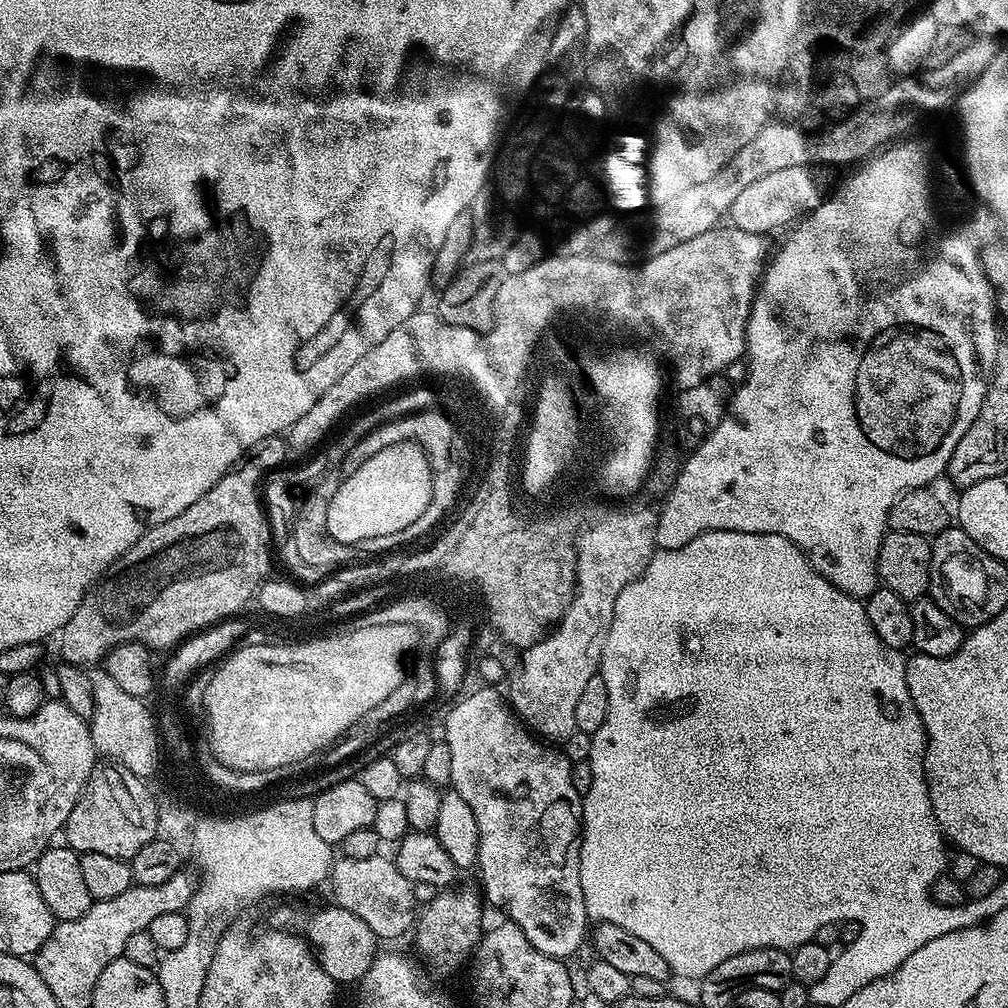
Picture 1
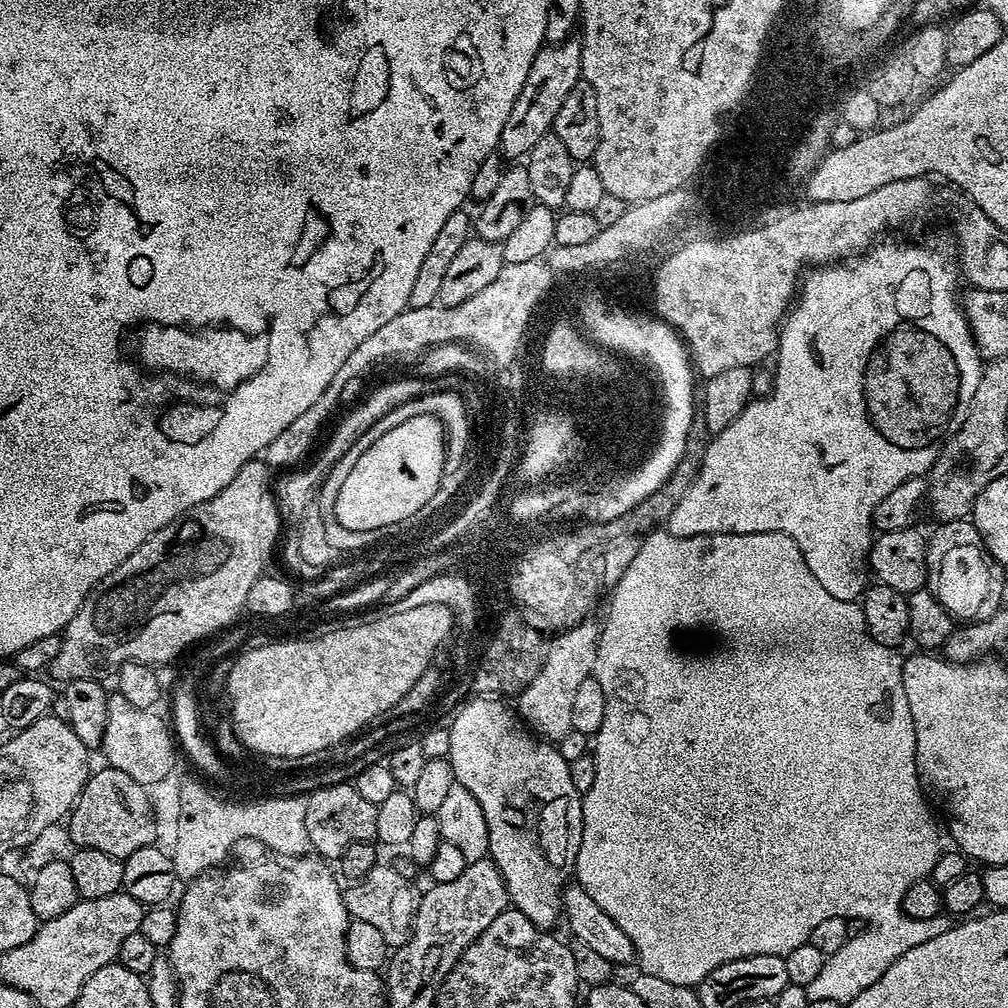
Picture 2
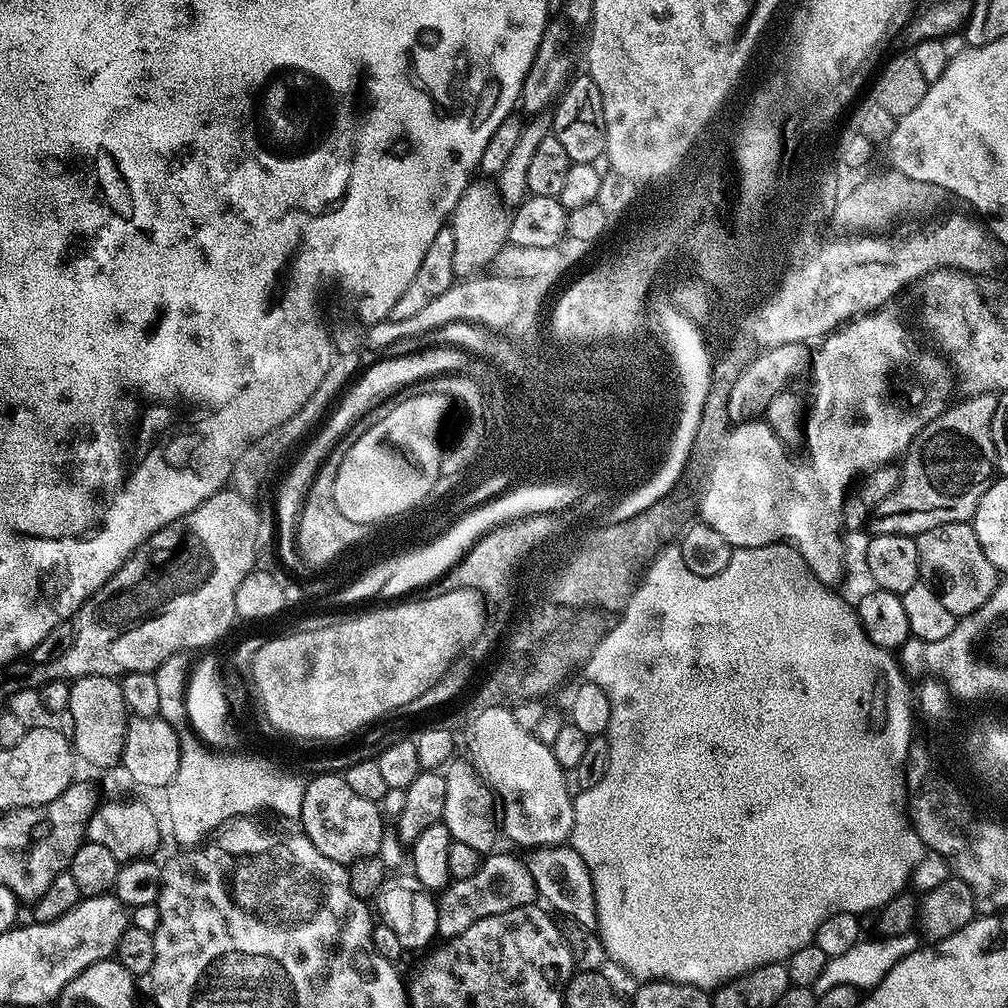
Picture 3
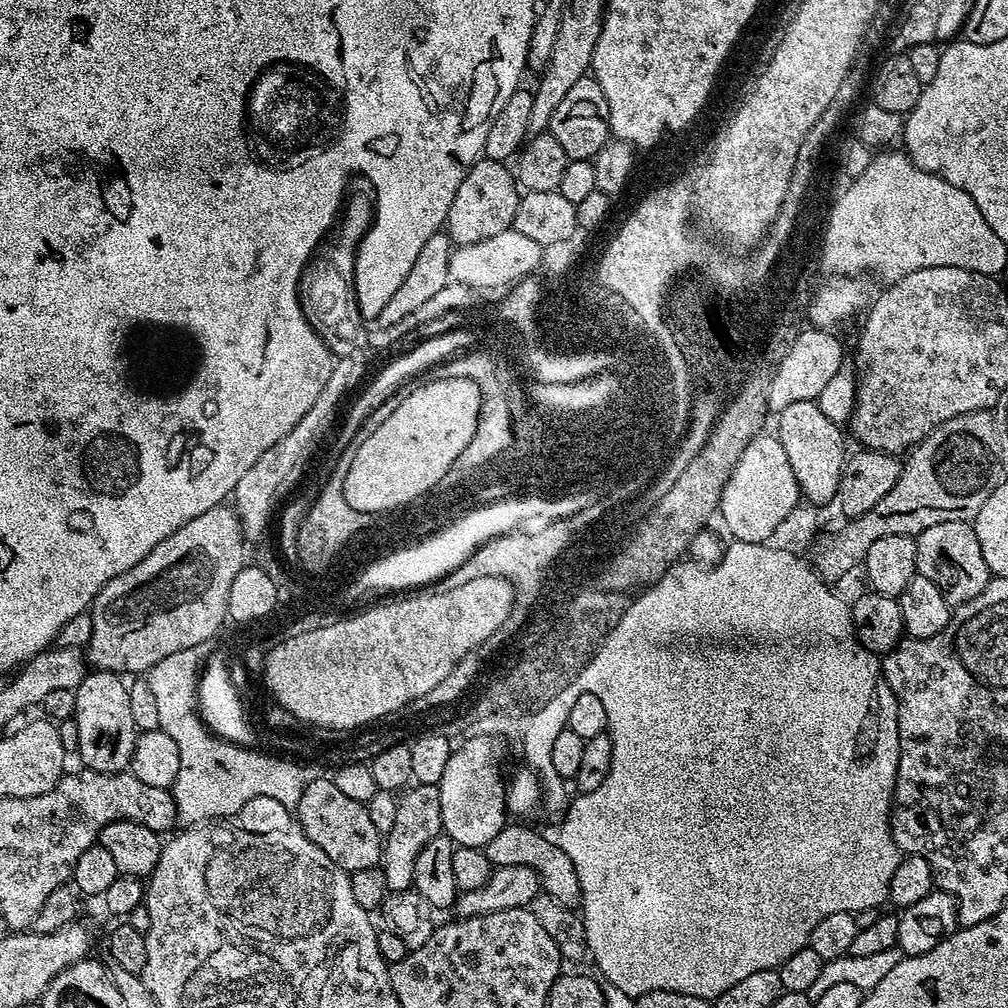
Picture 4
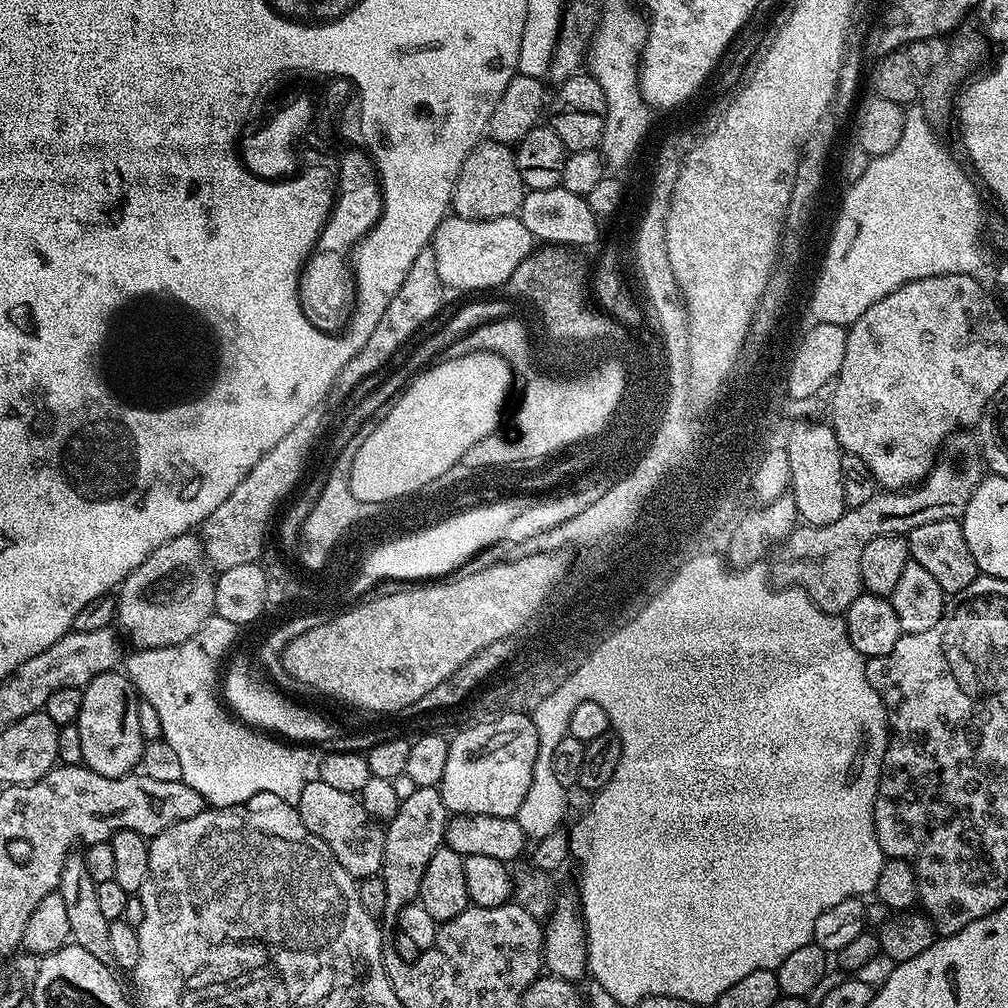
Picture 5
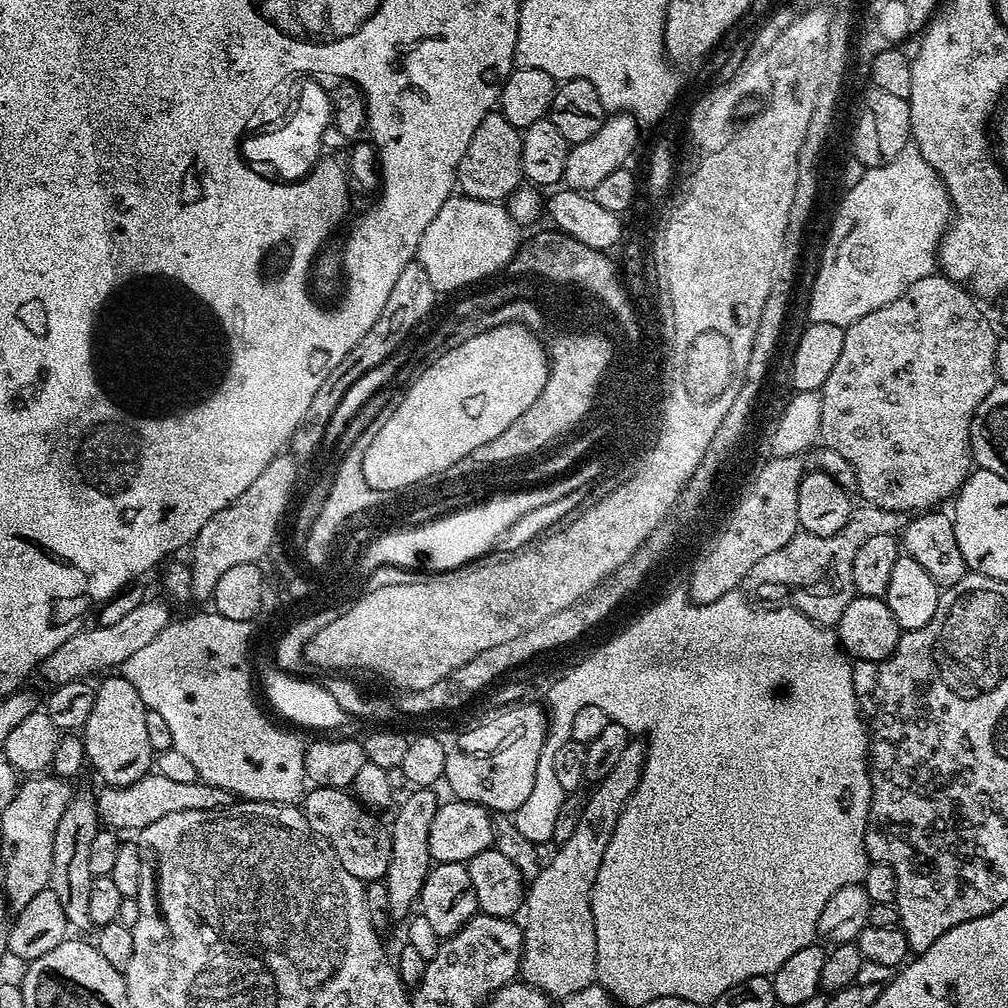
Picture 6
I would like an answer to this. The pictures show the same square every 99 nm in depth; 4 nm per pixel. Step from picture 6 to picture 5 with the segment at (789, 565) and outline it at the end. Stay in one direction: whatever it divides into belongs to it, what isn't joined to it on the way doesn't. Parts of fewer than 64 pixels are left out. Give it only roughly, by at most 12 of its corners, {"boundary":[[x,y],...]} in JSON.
{"boundary":[[975,435],[944,441],[918,484],[877,490],[786,541],[820,611],[862,594],[862,550],[963,517],[986,475]]}

